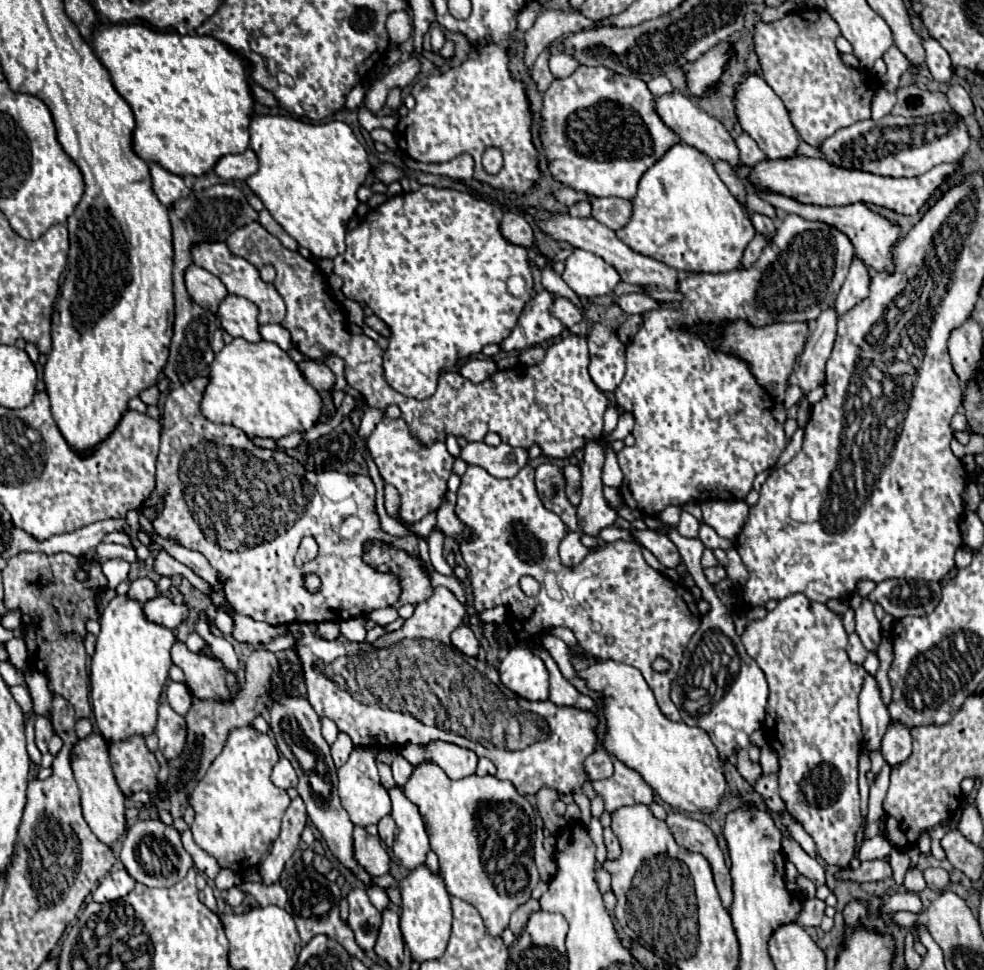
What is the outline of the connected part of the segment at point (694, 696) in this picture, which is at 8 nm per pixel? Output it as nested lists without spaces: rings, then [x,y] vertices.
[[[644,516],[644,522],[650,530],[664,532],[676,544],[696,586],[702,590],[702,598],[710,604],[710,612],[702,618],[700,628],[686,646],[680,672],[672,682],[672,700],[680,710],[682,722],[702,728],[718,748],[720,758],[728,758],[738,748],[748,748],[750,734],[754,730],[760,730],[764,724],[770,694],[766,676],[762,674],[754,658],[746,654],[728,608],[720,602],[716,590],[704,578],[700,564],[704,544],[698,538],[682,538],[674,528],[662,530],[662,522],[654,516]]]

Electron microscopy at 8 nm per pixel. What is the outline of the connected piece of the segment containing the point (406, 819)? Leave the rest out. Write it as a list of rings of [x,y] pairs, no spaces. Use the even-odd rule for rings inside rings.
[[[398,786],[390,790],[390,800],[392,800],[392,818],[398,826],[398,834],[392,846],[394,856],[406,870],[416,870],[418,866],[424,864],[430,852],[430,840],[422,816]]]

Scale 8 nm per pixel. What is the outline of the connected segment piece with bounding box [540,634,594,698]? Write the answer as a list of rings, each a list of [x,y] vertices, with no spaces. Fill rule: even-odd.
[[[544,634],[540,638],[540,642],[546,646],[546,650],[550,652],[550,656],[556,660],[560,672],[564,674],[564,678],[582,694],[588,694],[590,698],[594,698],[594,694],[590,694],[590,690],[586,690],[586,686],[582,686],[582,682],[578,682],[578,678],[574,678],[574,666],[570,666],[570,652],[564,640],[552,636],[552,634]]]

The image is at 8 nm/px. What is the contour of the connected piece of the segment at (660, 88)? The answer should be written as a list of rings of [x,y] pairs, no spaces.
[[[658,76],[658,78],[650,80],[648,88],[652,90],[654,96],[658,96],[658,94],[670,94],[670,90],[674,90],[672,84],[670,84],[670,80],[666,76]]]

